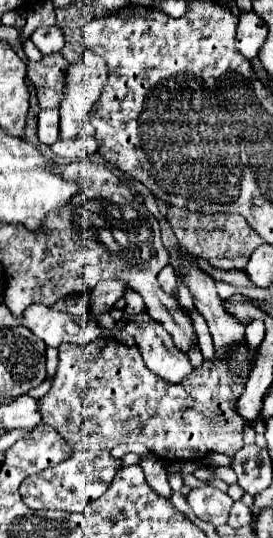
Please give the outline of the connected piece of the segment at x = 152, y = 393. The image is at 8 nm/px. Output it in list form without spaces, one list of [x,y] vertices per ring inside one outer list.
[[[96,338],[90,344],[62,344],[58,346],[60,364],[56,370],[56,378],[46,396],[38,398],[38,410],[42,414],[42,422],[52,426],[68,444],[74,454],[66,462],[42,470],[20,484],[20,496],[26,506],[32,510],[64,510],[64,512],[84,512],[84,508],[100,498],[108,488],[116,468],[120,462],[110,458],[110,450],[118,444],[142,442],[148,444],[148,450],[162,460],[200,460],[206,452],[222,452],[226,456],[234,456],[242,448],[242,428],[244,420],[236,414],[234,402],[240,398],[246,378],[248,378],[248,360],[254,360],[256,354],[250,354],[246,346],[230,358],[228,364],[214,358],[214,362],[204,362],[202,368],[196,368],[182,386],[170,386],[162,382],[156,374],[146,370],[140,352],[136,346],[124,346],[114,338]]]

